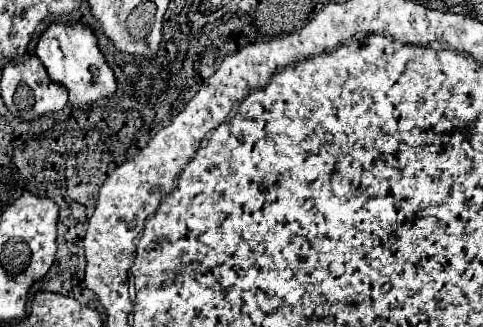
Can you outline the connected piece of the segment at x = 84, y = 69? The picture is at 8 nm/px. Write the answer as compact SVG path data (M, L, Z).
M52 24L42 34L42 38L36 46L36 56L46 66L50 80L68 90L68 102L74 110L88 112L92 108L92 104L96 104L98 100L108 98L116 92L114 72L106 64L102 52L98 50L92 28L88 28L84 24L74 24L74 26Z

